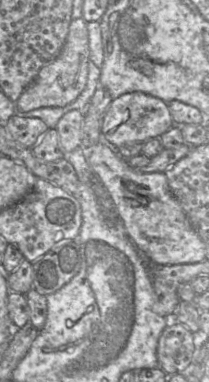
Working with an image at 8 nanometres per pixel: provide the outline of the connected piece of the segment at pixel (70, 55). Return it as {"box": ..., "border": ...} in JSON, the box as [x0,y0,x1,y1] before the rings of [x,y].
{"box":[16,17,89,114],"border":[[[81,17],[72,19],[68,34],[59,55],[44,65],[34,81],[22,92],[16,104],[16,113],[22,114],[44,107],[64,107],[84,90],[88,79],[89,36],[87,22]]]}

